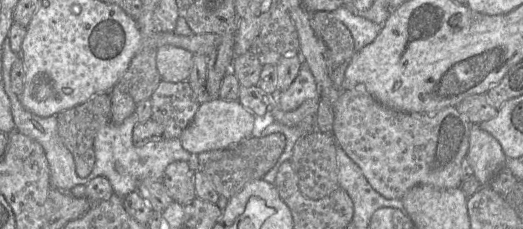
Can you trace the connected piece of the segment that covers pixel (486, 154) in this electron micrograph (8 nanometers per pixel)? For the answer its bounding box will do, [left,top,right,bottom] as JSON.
[466,125,507,186]

